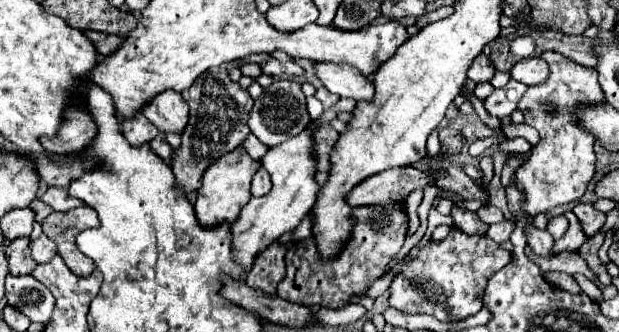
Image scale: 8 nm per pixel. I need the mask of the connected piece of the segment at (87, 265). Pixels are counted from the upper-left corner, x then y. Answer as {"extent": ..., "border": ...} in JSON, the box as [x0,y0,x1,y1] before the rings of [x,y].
{"extent":[42,206,98,276],"border":[[[80,206],[68,212],[52,212],[42,222],[42,232],[56,242],[58,256],[66,262],[66,266],[76,276],[90,276],[94,270],[94,262],[88,256],[82,256],[76,248],[76,236],[82,230],[88,230],[92,226],[98,226],[98,216],[88,206]]]}

